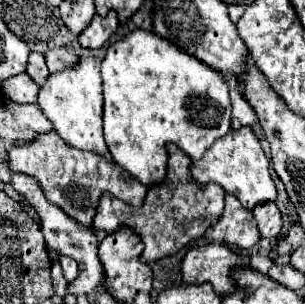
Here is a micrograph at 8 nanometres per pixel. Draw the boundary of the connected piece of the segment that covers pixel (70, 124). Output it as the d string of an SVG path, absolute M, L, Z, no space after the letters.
M80 58L80 66L76 70L64 70L60 74L52 74L48 82L40 88L38 106L46 114L46 118L54 124L56 134L78 150L92 150L104 156L108 162L114 162L102 134L102 78L100 78L100 62L96 58Z

